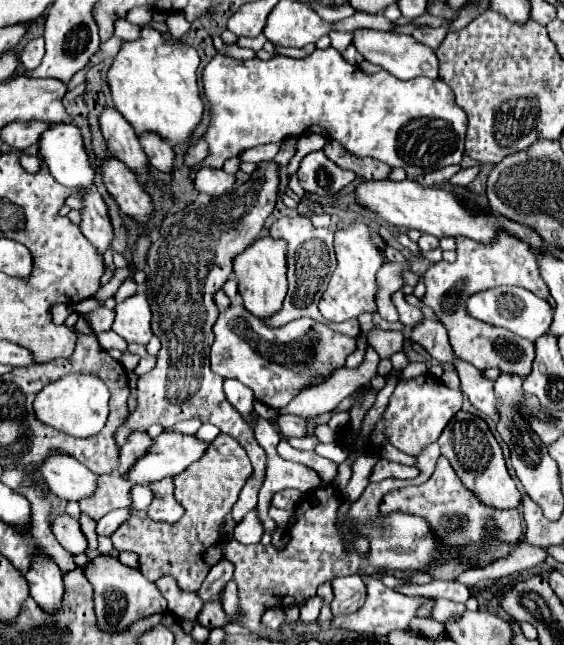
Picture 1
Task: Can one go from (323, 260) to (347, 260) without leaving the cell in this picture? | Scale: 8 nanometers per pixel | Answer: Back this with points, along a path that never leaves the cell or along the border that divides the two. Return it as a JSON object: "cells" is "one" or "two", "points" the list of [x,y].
{"cells":"two","points":[[330,322],[322,316],[319,309],[319,301],[322,294],[326,291],[327,283],[329,283],[337,266],[333,245],[336,229]]}

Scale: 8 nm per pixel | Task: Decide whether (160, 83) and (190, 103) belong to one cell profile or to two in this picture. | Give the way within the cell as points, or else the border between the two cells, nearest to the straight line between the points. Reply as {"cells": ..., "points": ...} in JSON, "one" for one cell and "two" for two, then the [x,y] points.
{"cells":"one","points":[[176,88]]}

